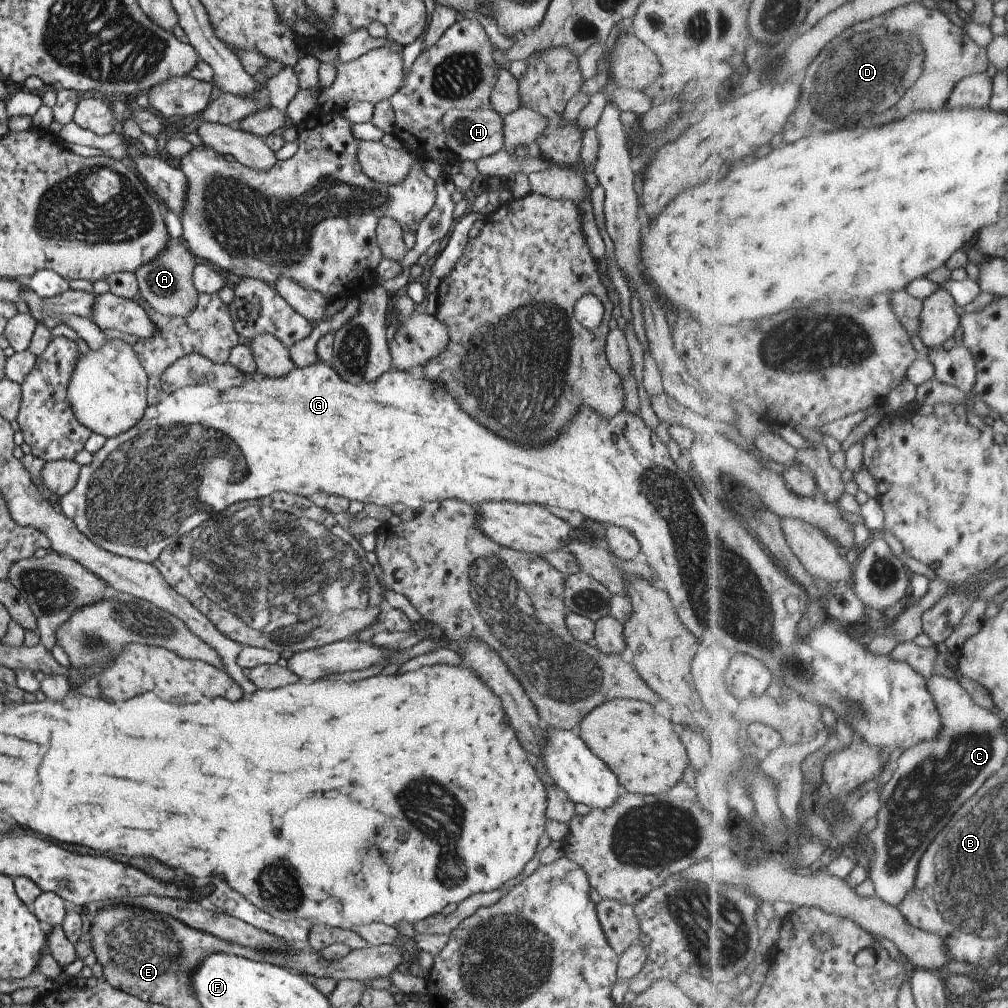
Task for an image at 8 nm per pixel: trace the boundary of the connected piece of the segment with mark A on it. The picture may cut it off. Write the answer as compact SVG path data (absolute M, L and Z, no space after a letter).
M169 238L165 250L159 256L155 256L151 262L141 264L134 272L142 300L145 300L147 305L159 314L171 317L187 316L191 312L191 308L195 306L198 294L193 288L193 280L191 280L191 272L197 261L181 239Z

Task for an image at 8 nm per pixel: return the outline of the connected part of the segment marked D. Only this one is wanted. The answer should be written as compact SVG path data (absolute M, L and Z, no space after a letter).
M920 2L899 6L852 26L827 44L806 69L799 106L783 126L782 139L791 143L810 132L875 128L877 124L903 120L917 110L941 110L949 102L957 83L971 74L985 72L989 63L988 50L969 38L965 30L953 24L943 11L925 8Z

